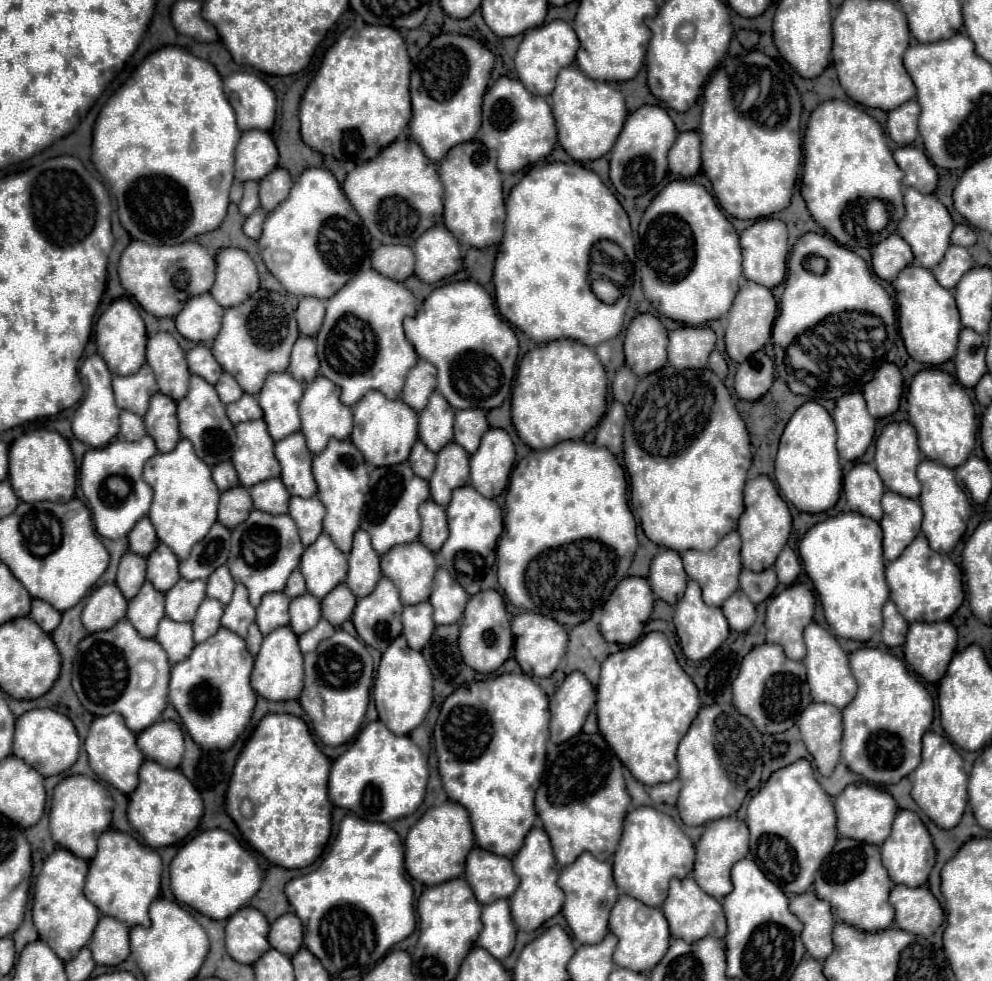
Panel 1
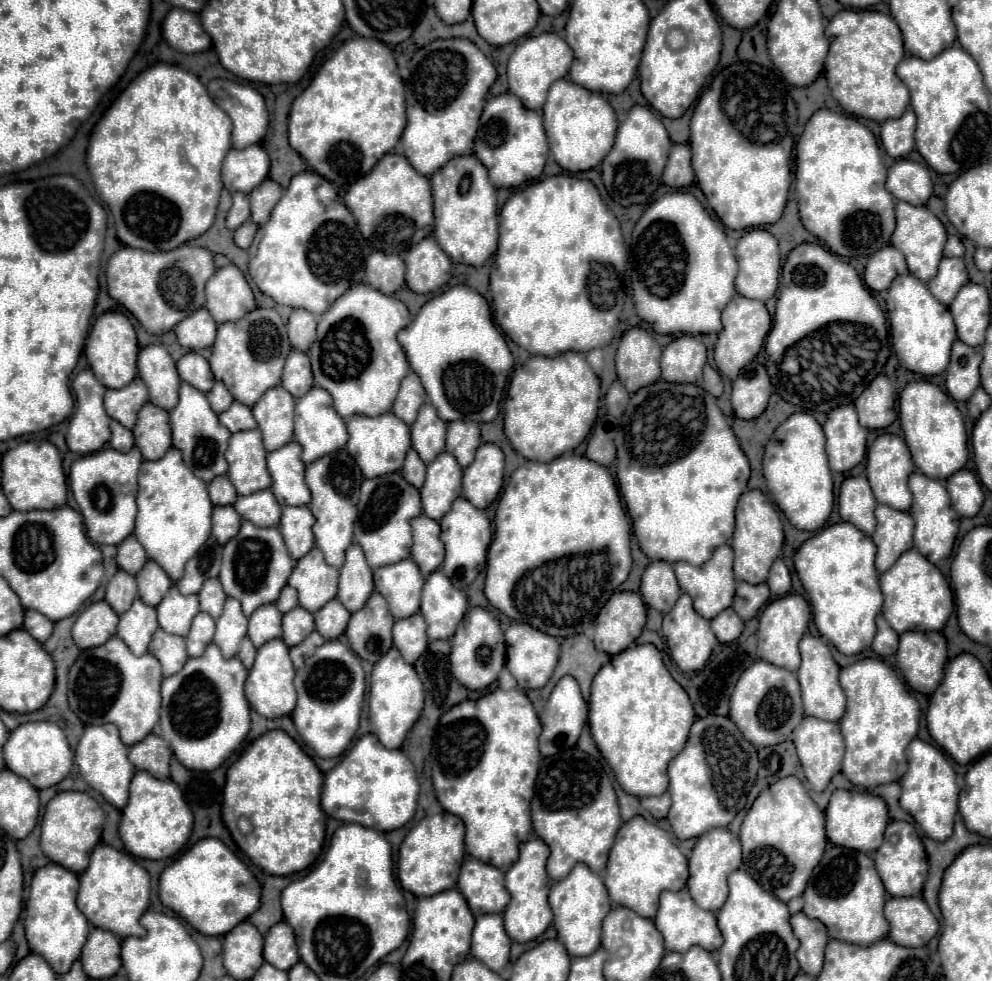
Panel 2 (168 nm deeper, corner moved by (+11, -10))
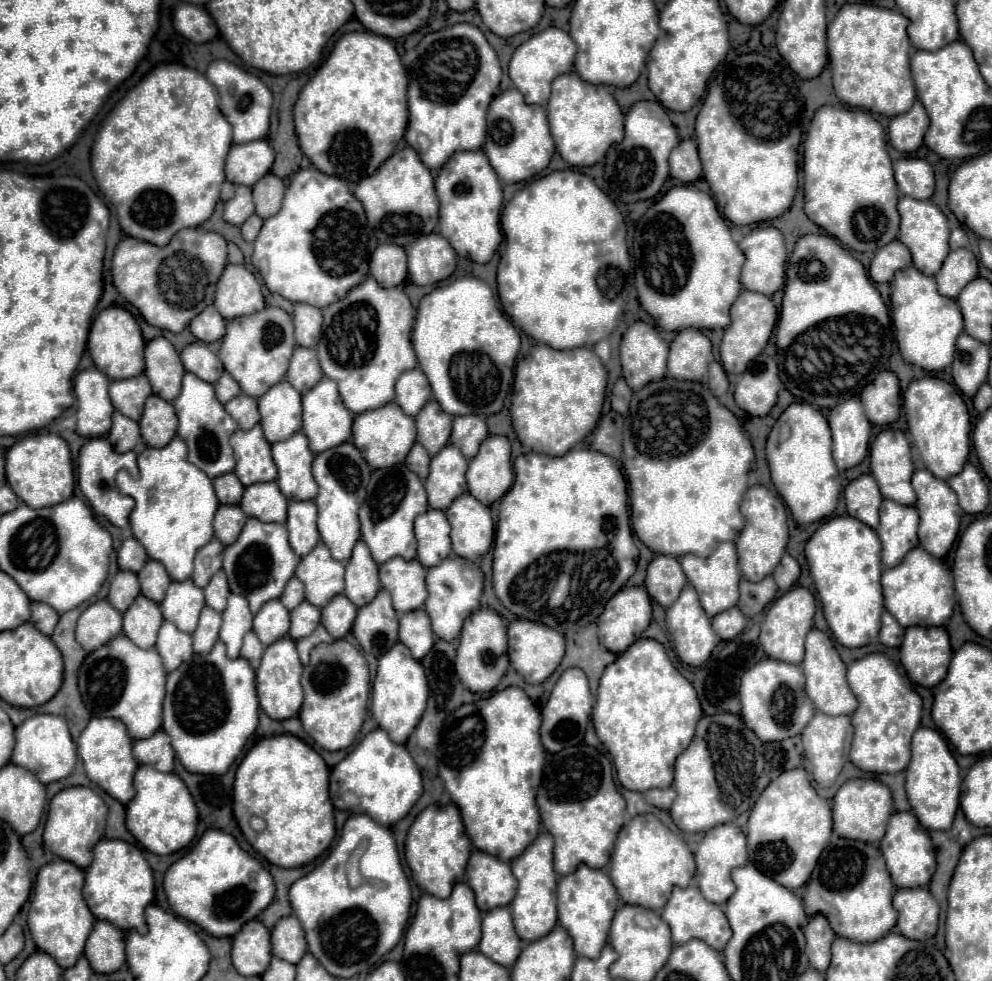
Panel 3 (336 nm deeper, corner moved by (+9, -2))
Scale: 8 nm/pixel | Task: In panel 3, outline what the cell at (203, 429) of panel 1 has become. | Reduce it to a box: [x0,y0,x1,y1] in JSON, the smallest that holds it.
[172,373,238,479]

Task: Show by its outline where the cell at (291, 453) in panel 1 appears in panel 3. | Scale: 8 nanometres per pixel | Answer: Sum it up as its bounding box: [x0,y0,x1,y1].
[272,433,318,501]

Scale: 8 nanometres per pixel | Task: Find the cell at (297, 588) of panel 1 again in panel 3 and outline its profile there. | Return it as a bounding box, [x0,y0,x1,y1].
[280,577,304,611]

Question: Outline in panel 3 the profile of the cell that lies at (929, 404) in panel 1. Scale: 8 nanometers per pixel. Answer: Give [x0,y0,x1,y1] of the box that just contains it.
[904,377,970,479]

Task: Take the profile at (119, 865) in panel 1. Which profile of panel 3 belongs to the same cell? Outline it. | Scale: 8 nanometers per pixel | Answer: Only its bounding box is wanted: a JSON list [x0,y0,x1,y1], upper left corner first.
[82,839,154,933]

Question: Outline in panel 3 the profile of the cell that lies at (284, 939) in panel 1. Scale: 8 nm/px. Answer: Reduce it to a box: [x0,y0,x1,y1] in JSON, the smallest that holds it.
[272,915,306,963]

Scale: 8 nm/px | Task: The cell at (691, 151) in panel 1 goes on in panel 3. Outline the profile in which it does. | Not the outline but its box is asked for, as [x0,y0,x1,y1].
[670,139,702,183]

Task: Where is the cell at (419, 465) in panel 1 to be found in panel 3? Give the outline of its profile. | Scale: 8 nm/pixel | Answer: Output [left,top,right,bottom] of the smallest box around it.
[406,443,430,481]

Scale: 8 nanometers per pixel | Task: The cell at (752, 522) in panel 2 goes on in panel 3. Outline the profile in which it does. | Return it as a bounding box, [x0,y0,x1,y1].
[736,485,788,581]

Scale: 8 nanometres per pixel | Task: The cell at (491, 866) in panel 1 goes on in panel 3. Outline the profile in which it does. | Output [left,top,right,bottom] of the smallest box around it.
[466,849,516,913]

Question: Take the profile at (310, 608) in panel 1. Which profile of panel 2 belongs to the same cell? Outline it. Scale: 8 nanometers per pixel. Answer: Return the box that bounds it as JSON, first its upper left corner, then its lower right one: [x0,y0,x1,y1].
[282,607,314,647]

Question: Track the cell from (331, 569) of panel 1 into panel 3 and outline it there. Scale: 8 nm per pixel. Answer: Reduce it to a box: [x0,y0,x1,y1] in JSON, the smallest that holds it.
[296,543,344,607]

